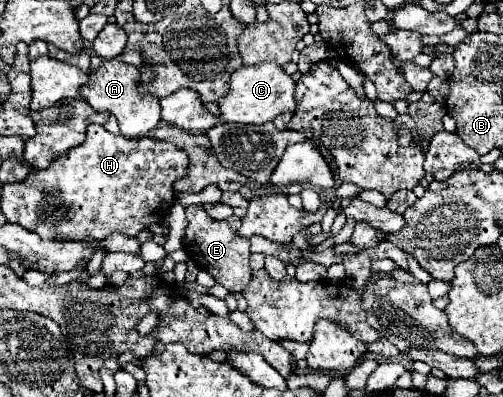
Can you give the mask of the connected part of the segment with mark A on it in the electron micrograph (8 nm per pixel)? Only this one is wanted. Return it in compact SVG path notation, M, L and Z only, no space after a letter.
M104 60L102 66L96 70L96 74L90 74L88 86L84 86L82 98L94 108L94 110L108 110L118 118L120 134L126 138L144 138L150 136L152 130L160 126L160 104L158 98L152 94L140 94L140 70L136 66L124 64L120 60Z

